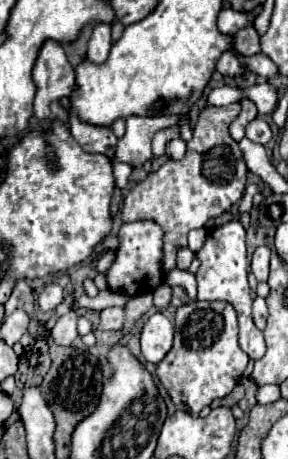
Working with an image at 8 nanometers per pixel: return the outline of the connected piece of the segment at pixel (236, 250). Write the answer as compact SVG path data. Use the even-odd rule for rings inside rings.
M228 222L216 230L212 230L202 246L202 250L196 254L200 258L200 268L196 272L198 280L198 300L224 300L234 306L238 312L238 324L240 324L240 348L252 358L258 360L266 352L264 334L256 328L252 320L252 296L248 288L249 261L246 256L246 244L244 244L244 228L240 222Z

